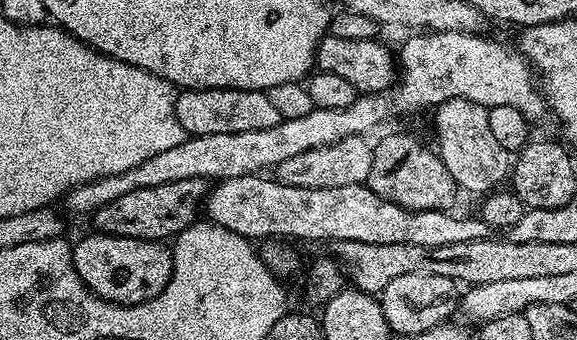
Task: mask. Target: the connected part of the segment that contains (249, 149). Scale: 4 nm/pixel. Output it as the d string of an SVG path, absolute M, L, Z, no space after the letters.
M420 31L411 34L407 41L397 48L397 83L390 89L389 95L363 94L345 110L325 110L315 108L301 118L280 120L277 126L269 126L269 130L249 130L241 134L205 134L204 136L187 136L181 146L173 146L173 150L165 150L161 154L153 154L153 158L145 158L141 166L127 170L116 176L97 178L93 182L85 182L71 189L65 197L67 208L71 212L90 214L101 206L113 202L113 198L121 198L121 194L129 194L131 190L148 188L149 186L165 186L165 182L179 182L181 178L201 178L208 182L218 182L229 178L241 178L248 174L259 174L264 170L274 169L276 164L285 162L285 158L297 158L297 154L305 154L307 150L329 146L346 136L363 136L371 132L387 116L387 104L395 112L417 112L421 108L434 109L449 98L465 98L469 102L477 102L486 108L493 106L517 106L521 114L532 122L538 122L543 115L548 115L547 101L537 83L536 73L528 64L518 47L502 44L491 36L483 36L479 32L428 32Z

